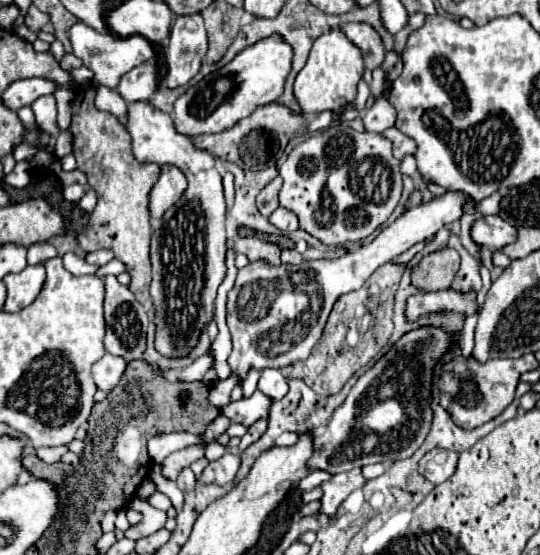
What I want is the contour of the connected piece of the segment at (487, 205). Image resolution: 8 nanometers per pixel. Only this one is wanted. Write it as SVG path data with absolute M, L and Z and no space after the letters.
M493 193L491 197L487 197L481 203L477 203L477 207L479 207L479 211L483 215L499 215L499 211L501 211L501 195Z

